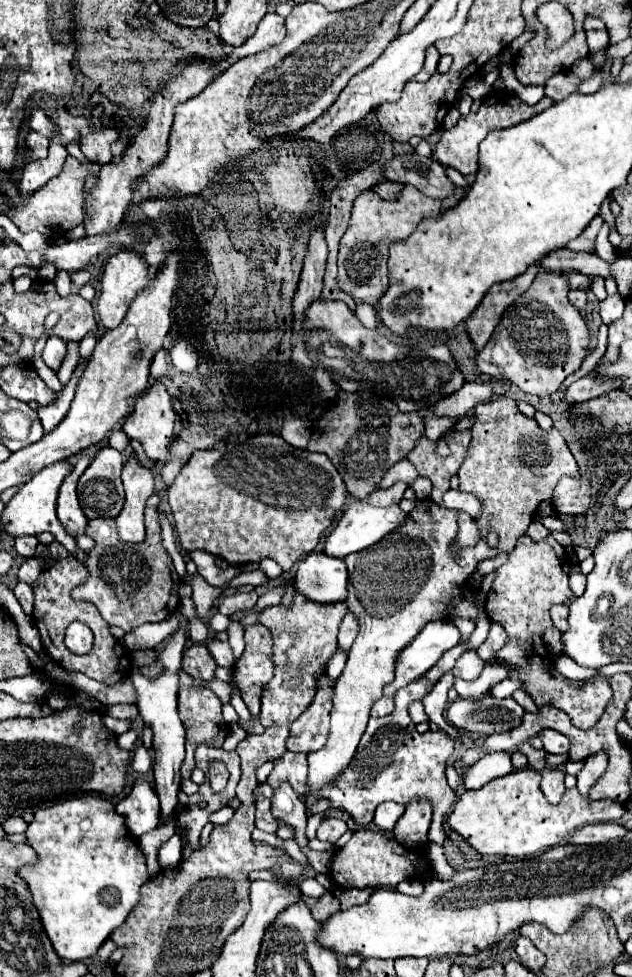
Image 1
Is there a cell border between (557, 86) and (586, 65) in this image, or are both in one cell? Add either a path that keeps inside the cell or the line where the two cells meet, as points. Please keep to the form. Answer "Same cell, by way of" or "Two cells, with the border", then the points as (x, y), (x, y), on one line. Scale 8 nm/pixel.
Two cells, with the border (571, 70), (571, 72), (581, 80)

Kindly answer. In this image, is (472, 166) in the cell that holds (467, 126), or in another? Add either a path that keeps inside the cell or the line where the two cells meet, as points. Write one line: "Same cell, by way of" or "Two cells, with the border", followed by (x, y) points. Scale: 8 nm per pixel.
Same cell, by way of (472, 146)

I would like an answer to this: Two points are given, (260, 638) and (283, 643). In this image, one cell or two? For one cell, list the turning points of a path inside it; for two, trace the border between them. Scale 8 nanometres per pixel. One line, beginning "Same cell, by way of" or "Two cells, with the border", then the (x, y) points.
Two cells, with the border (258, 624), (262, 624), (270, 630), (273, 641), (272, 659), (274, 664), (272, 680), (264, 685), (262, 691), (262, 707), (259, 716)

